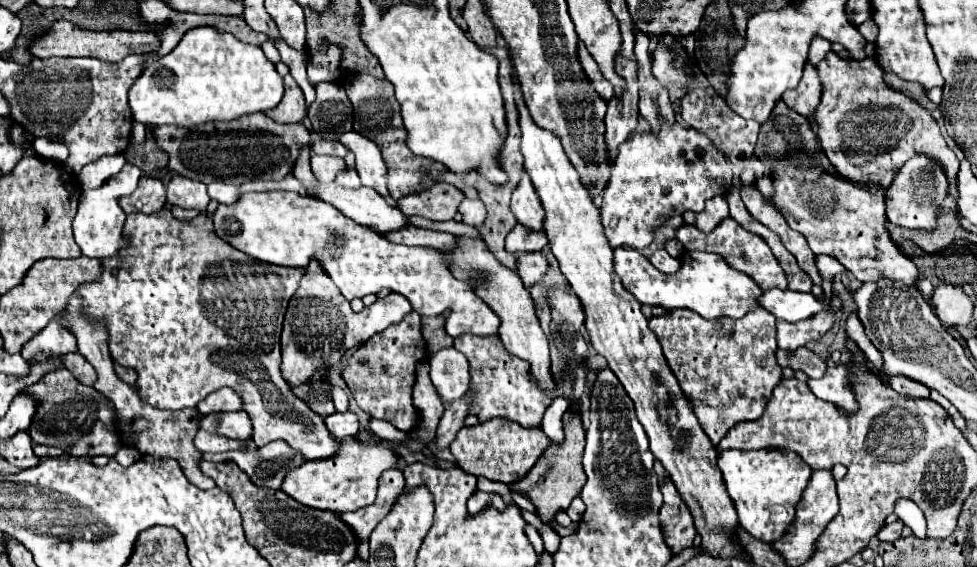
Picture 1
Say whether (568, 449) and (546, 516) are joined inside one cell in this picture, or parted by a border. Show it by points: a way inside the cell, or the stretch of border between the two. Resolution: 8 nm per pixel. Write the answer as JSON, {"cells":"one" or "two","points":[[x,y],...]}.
{"cells":"one","points":[[563,483]]}

